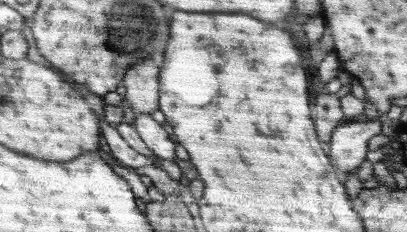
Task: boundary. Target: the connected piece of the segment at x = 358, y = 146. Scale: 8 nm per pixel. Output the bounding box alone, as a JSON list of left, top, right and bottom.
[329,116,382,173]

